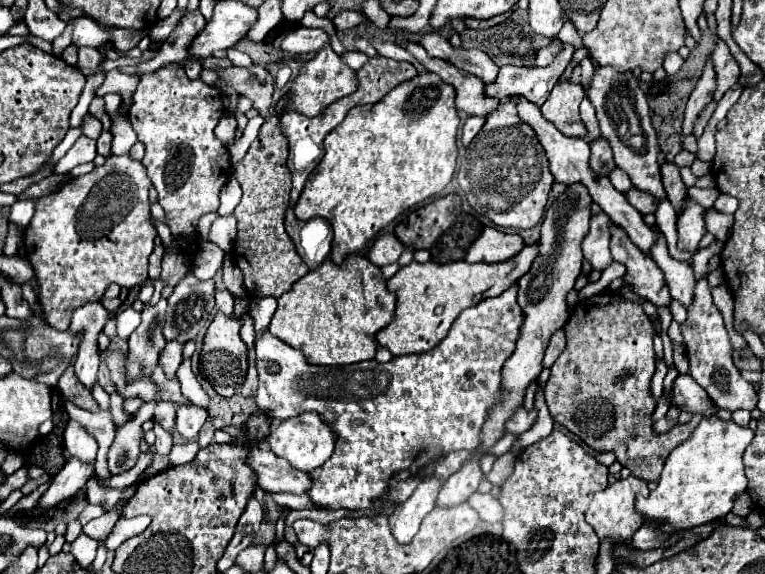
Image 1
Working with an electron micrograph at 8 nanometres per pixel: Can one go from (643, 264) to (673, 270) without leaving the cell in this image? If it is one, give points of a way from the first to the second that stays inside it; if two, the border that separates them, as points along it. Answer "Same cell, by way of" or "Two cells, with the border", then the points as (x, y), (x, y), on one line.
Two cells, with the border (650, 255), (664, 273), (664, 278), (673, 299)

